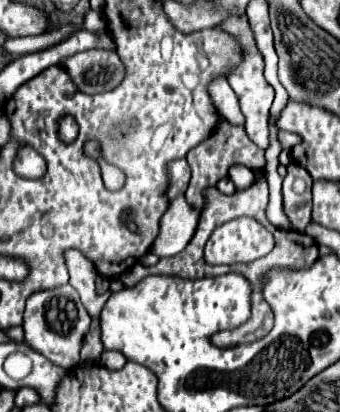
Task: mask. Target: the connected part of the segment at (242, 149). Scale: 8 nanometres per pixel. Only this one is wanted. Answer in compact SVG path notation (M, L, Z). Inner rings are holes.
M222 120L220 126L216 128L216 132L208 140L204 140L196 148L192 148L186 156L186 160L192 168L192 180L190 180L190 186L186 190L186 200L196 208L200 208L204 204L204 190L214 186L220 178L226 178L228 170L234 164L244 164L248 168L260 168L260 170L264 170L264 164L266 164L264 150L258 148L246 136L246 130L242 126L232 126L232 124L228 124L228 120Z

